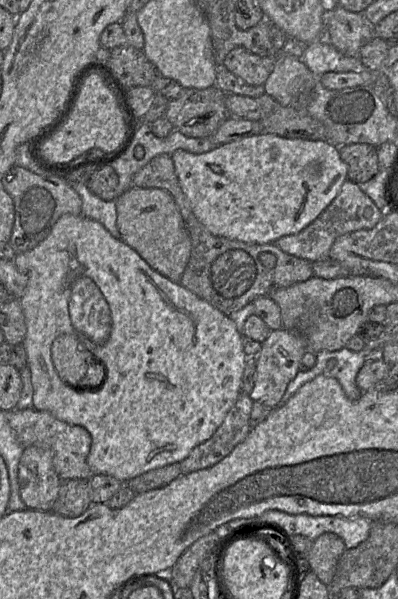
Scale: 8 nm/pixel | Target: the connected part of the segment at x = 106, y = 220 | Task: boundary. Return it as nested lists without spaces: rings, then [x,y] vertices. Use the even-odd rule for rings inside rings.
[[[69,183],[82,200],[82,215],[101,223],[116,239],[121,239],[117,227],[115,201],[104,201],[89,191],[86,184]]]

